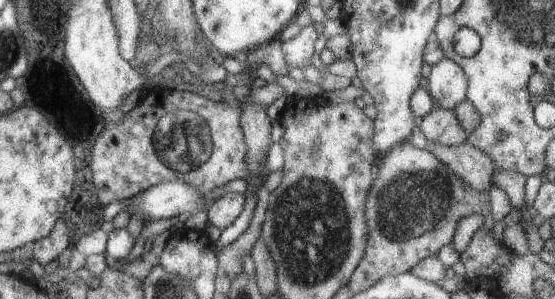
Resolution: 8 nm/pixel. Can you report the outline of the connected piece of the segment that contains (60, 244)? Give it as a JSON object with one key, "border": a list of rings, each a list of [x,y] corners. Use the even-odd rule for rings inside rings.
{"border":[[[60,218],[51,233],[44,239],[36,242],[33,249],[34,258],[45,265],[53,259],[58,259],[58,255],[68,247],[72,247],[70,230],[65,219]]]}

